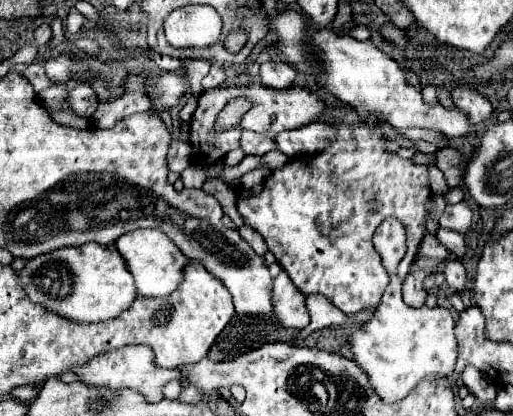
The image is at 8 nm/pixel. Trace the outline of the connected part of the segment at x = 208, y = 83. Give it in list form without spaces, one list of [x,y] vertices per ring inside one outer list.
[[[213,63],[211,65],[211,71],[209,75],[203,79],[201,83],[201,91],[207,91],[207,89],[213,89],[213,87],[219,87],[227,81],[227,75],[225,75],[225,69],[221,63]]]

